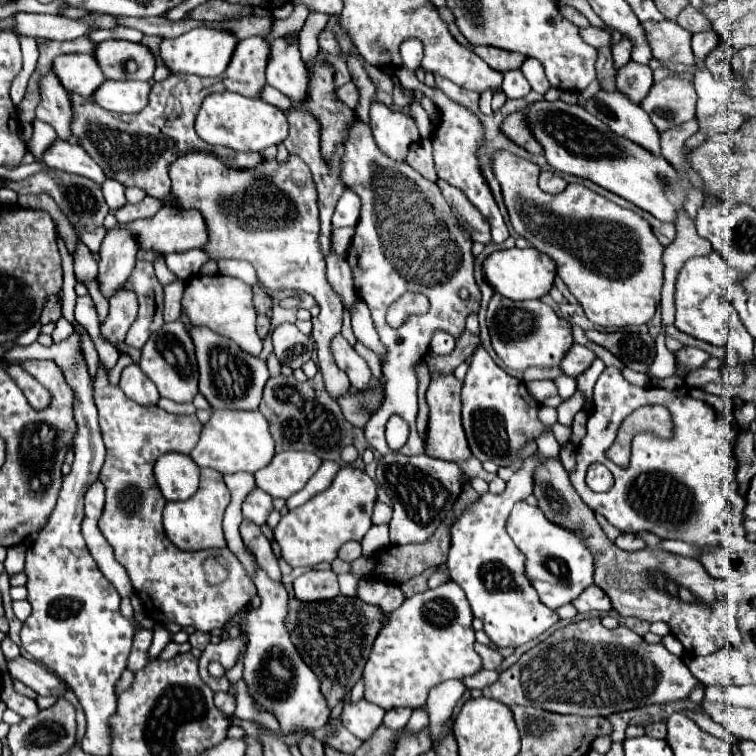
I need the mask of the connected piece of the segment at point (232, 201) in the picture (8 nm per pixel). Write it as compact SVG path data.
M190 152L178 156L170 166L168 166L170 178L172 178L172 196L178 198L182 208L196 208L202 210L206 218L206 226L210 226L210 242L204 246L204 252L214 258L236 258L236 260L246 260L254 266L258 280L272 290L296 290L296 292L308 292L316 298L320 306L320 314L312 318L314 330L312 338L318 346L318 366L324 378L326 392L338 400L340 396L350 392L350 380L348 376L336 366L330 342L336 334L340 334L342 326L342 304L338 302L338 296L334 290L330 290L330 284L326 282L326 264L320 254L318 246L318 204L316 204L316 190L314 182L310 178L308 166L300 160L290 156L286 164L278 164L274 158L264 160L260 166L250 168L250 170L228 170L228 166L212 154L206 152Z

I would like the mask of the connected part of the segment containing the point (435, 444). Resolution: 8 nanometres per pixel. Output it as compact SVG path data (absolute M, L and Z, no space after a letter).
M434 374L426 390L426 402L430 410L428 430L426 430L426 454L432 458L440 458L446 462L466 462L472 456L462 430L462 422L460 422L460 388L462 388L462 382L458 382L452 374L448 376Z

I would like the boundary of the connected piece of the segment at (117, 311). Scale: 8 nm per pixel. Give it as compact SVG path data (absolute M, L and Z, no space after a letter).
M118 292L110 298L110 312L104 322L100 322L100 334L112 346L120 346L126 338L128 326L134 322L138 314L138 300L134 292Z

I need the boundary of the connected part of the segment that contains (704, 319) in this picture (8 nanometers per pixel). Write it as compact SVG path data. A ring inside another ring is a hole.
M712 250L706 256L686 260L676 280L676 322L680 332L686 332L698 340L714 346L728 346L728 316L734 306L726 300L726 290L734 284L736 272L730 268L726 258Z

